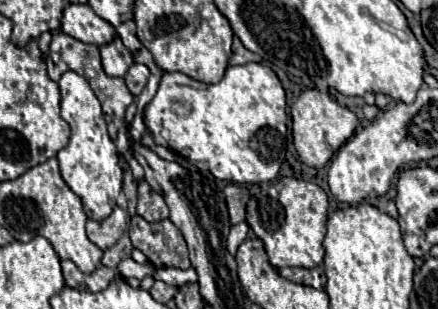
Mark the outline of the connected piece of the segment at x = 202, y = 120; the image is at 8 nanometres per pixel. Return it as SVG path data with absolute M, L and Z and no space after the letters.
M262 63L228 65L224 79L216 85L204 85L184 73L164 73L156 97L144 107L144 123L158 145L208 169L216 179L240 185L276 179L286 153L286 121L286 93L282 83L278 75Z

